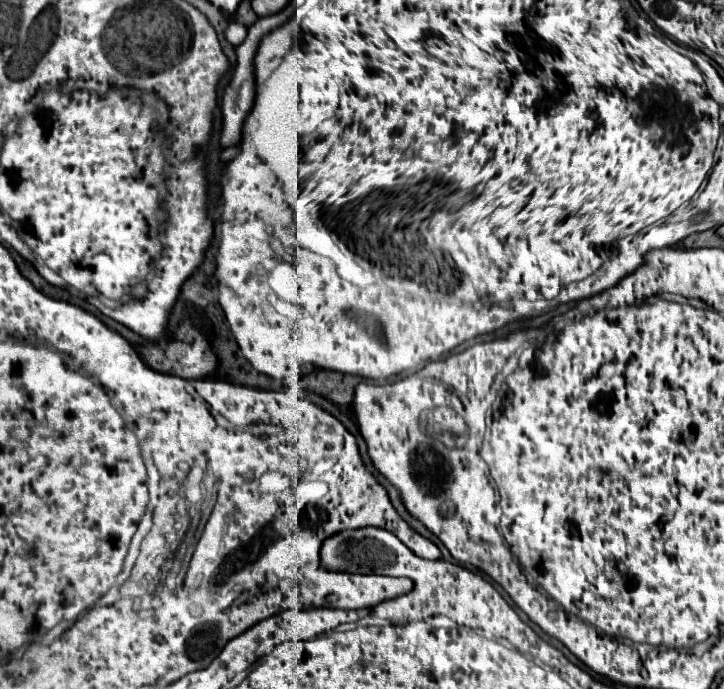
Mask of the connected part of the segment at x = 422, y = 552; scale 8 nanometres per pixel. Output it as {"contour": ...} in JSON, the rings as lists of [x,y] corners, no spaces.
{"contour":[[[399,536],[399,540],[405,542],[405,546],[411,548],[421,558],[427,558],[427,560],[441,558],[439,548],[431,540],[427,540],[425,536]]]}

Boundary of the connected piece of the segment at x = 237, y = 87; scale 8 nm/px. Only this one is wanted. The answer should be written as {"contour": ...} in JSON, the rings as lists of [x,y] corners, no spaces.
{"contour":[[[291,2],[291,4],[289,4],[287,8],[283,8],[281,12],[273,14],[273,16],[259,18],[253,26],[249,26],[249,32],[247,32],[247,38],[243,40],[243,44],[237,46],[237,68],[235,68],[233,78],[231,78],[229,86],[225,88],[225,94],[223,94],[223,100],[221,100],[221,112],[223,112],[221,146],[231,146],[231,144],[239,144],[239,142],[241,142],[241,130],[243,130],[245,118],[247,118],[247,114],[251,112],[253,102],[255,102],[255,72],[253,72],[253,58],[255,58],[255,54],[257,54],[257,48],[259,48],[261,38],[263,38],[269,30],[275,30],[277,26],[285,24],[293,14],[295,14],[295,4]]]}

